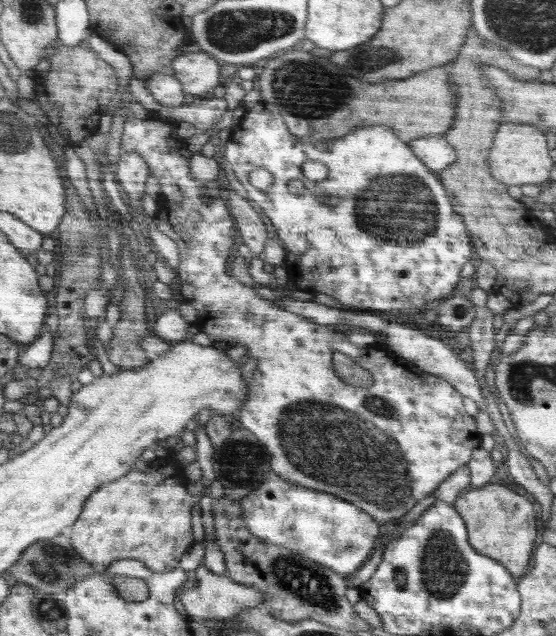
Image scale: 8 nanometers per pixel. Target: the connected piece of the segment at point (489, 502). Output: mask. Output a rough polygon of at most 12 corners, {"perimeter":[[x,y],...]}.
{"perimeter":[[489,482],[453,504],[478,553],[525,575],[533,505]]}

